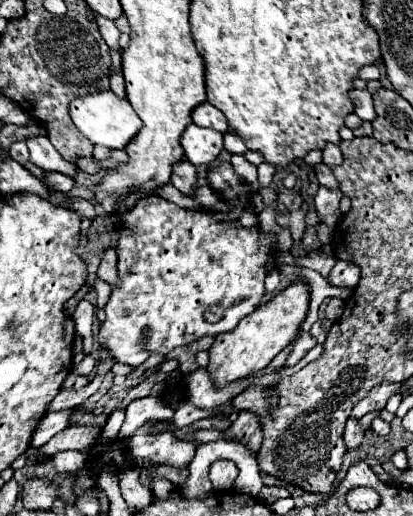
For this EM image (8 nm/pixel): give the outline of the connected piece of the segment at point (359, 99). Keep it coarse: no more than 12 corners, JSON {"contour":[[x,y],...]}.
{"contour":[[367,90],[351,94],[355,114],[361,120],[373,120],[373,100]]}

